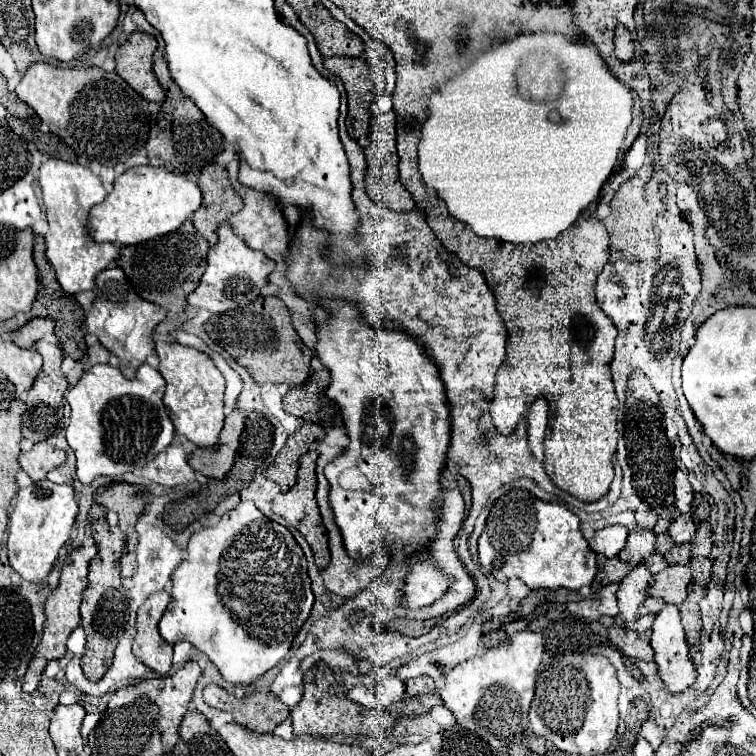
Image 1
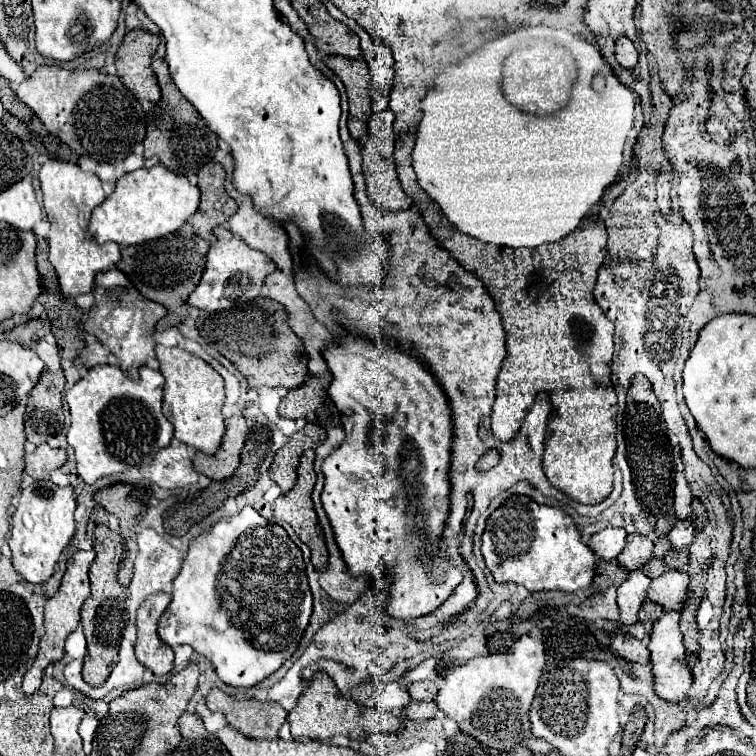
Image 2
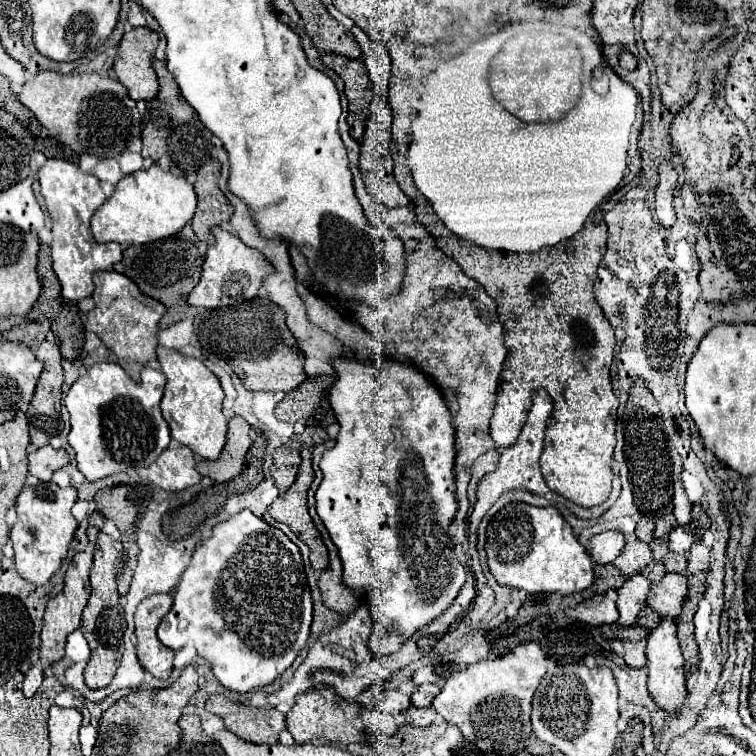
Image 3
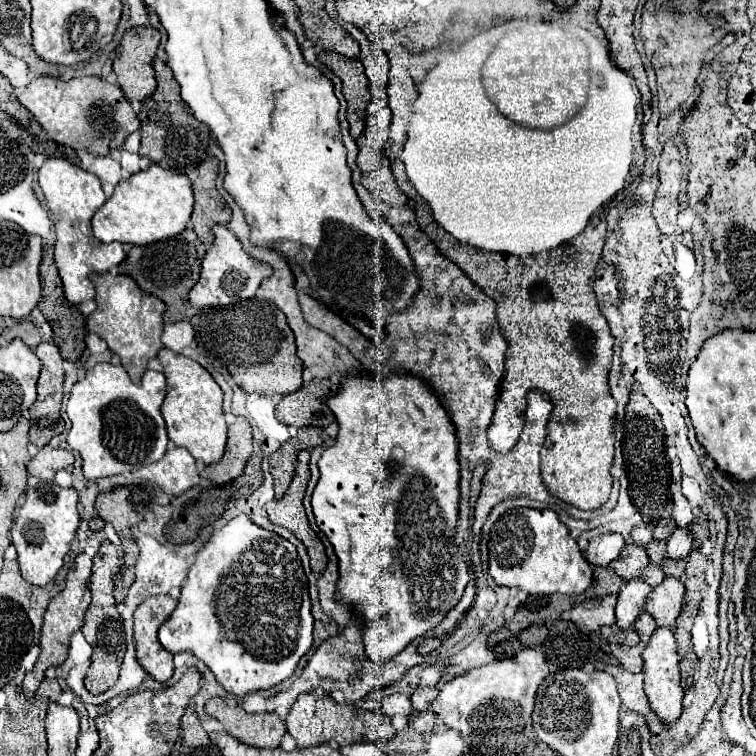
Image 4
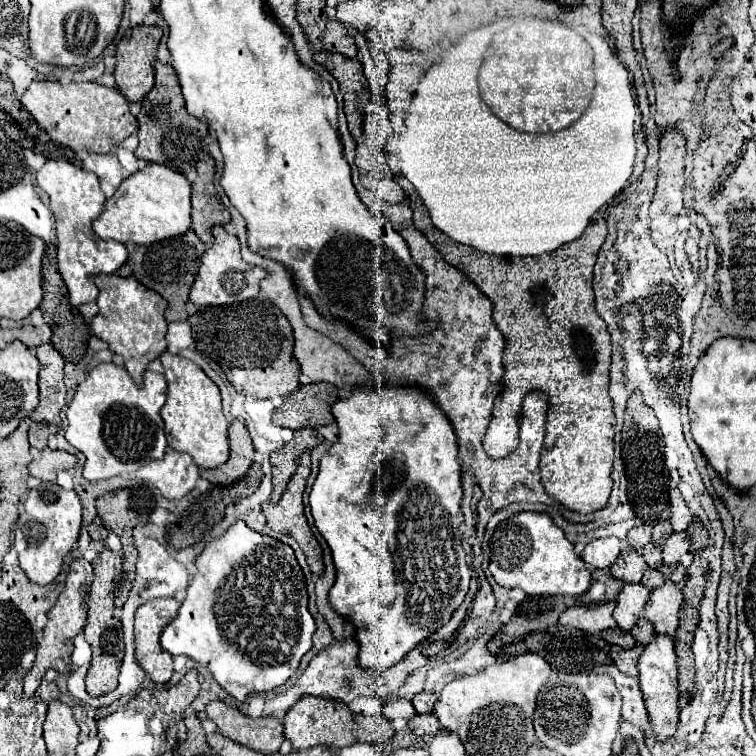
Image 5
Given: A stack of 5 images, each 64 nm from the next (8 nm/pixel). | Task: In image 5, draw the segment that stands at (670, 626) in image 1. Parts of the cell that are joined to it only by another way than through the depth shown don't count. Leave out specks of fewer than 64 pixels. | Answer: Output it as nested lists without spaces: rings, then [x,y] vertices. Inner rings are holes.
[[[656,634],[648,646],[644,646],[644,652],[638,658],[638,680],[640,680],[640,690],[644,696],[644,706],[648,712],[648,720],[652,724],[654,736],[658,742],[666,742],[672,738],[678,726],[678,668],[676,668],[676,652],[674,652],[674,642],[672,638],[666,638],[662,634]]]

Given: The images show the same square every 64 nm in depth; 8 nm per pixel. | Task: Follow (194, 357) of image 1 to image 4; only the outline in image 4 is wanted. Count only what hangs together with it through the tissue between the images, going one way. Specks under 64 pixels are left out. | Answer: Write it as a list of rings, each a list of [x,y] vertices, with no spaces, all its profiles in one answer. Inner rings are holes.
[[[162,348],[158,360],[164,366],[164,376],[168,382],[168,394],[162,404],[162,418],[166,420],[168,438],[172,444],[186,448],[198,462],[216,464],[222,460],[226,450],[226,430],[228,424],[222,414],[222,390],[214,378],[194,360]]]

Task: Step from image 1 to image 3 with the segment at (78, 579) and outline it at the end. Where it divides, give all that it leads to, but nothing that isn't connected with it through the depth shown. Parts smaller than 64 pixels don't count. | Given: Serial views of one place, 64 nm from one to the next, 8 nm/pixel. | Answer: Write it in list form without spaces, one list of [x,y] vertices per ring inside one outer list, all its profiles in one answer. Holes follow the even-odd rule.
[[[78,552],[74,554],[68,570],[66,570],[66,578],[64,578],[64,590],[48,602],[46,606],[46,614],[44,614],[44,628],[42,628],[42,642],[40,642],[40,660],[34,664],[34,668],[28,670],[26,678],[24,678],[24,684],[22,684],[22,690],[24,690],[24,696],[34,696],[34,692],[40,688],[42,684],[42,674],[48,666],[52,666],[54,662],[62,660],[64,658],[64,646],[66,646],[66,636],[70,632],[74,632],[78,626],[80,626],[80,620],[82,620],[82,610],[90,598],[90,580],[88,580],[88,572],[90,572],[90,566],[92,566],[92,556],[88,552]]]

